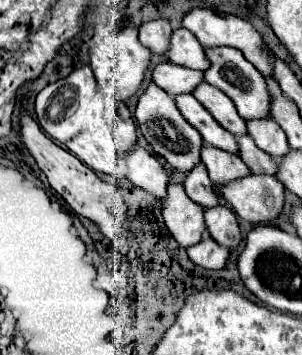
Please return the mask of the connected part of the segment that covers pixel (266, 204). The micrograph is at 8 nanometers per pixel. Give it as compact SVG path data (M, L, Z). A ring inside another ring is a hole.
M248 175L240 181L234 181L232 185L220 187L224 199L232 205L232 209L236 211L236 215L252 225L260 225L260 223L272 223L274 219L278 219L282 215L284 209L284 185L280 181L276 181L276 177L270 175Z

